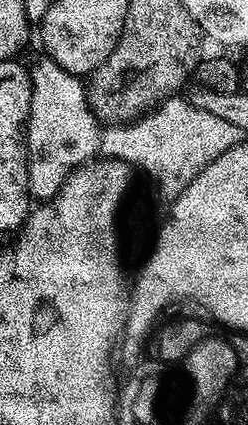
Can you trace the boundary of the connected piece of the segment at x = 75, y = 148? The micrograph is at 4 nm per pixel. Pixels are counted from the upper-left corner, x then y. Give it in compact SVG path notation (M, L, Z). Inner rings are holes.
M50 57L42 58L29 67L31 108L25 128L27 185L36 200L51 201L67 178L100 154L101 123L91 106L84 80L61 69Z

